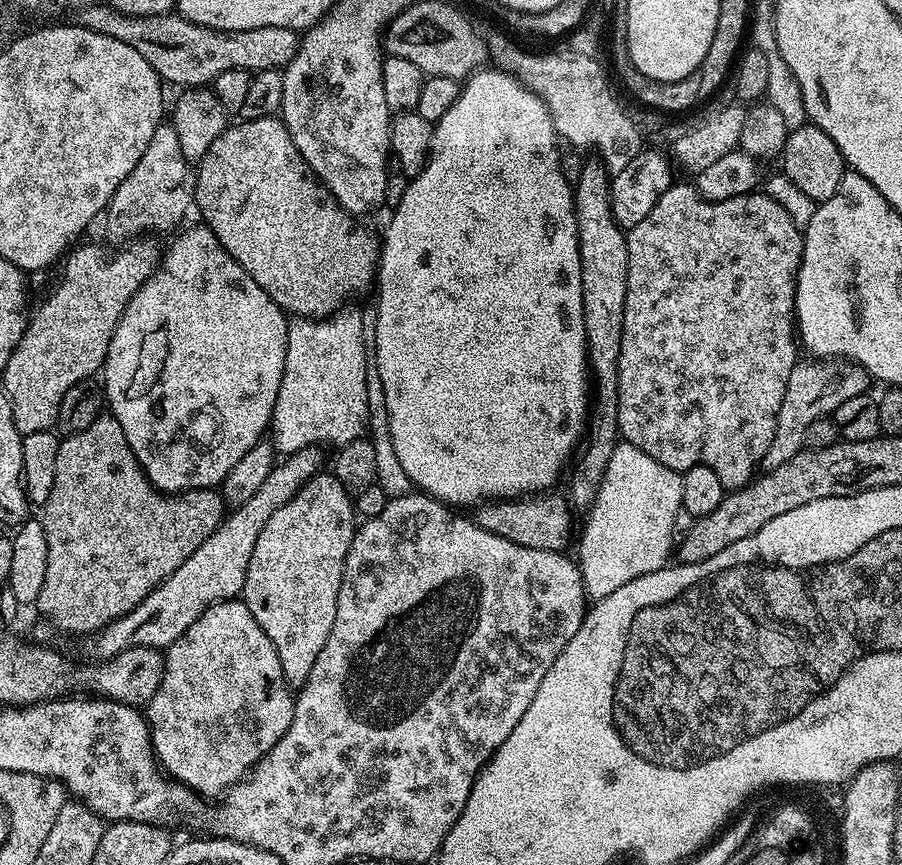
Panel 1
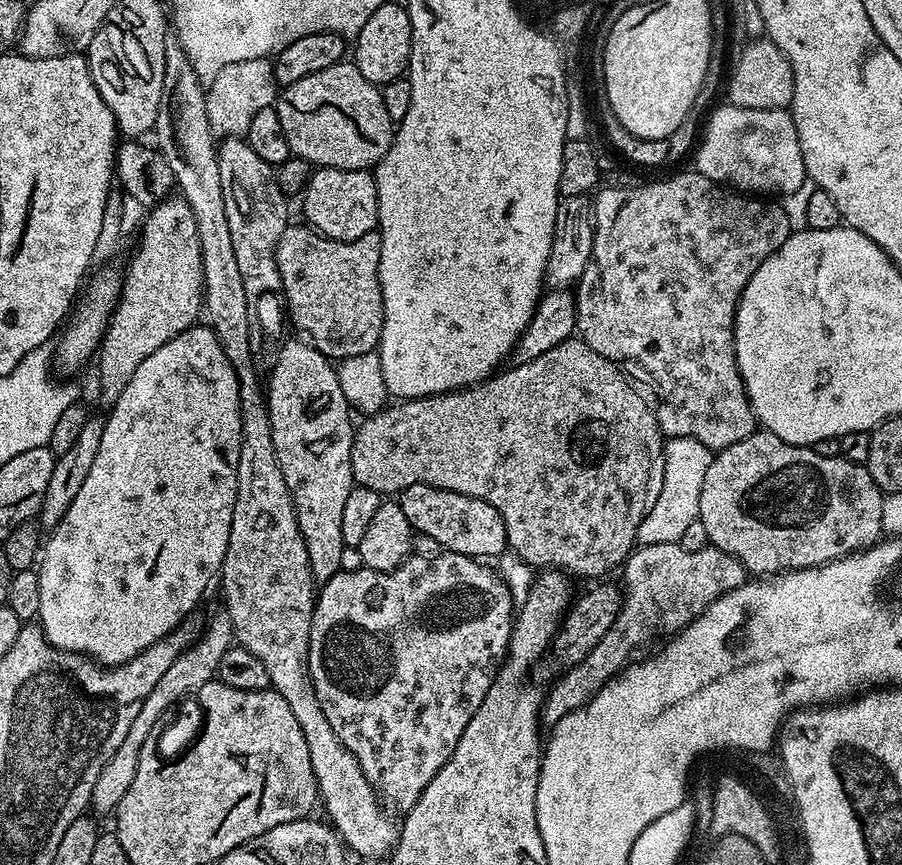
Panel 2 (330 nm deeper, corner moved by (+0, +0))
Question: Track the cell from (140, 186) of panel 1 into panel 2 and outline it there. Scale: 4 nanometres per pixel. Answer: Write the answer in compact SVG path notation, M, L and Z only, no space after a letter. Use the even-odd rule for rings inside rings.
M267 59L230 62L230 66L222 66L222 70L218 70L218 78L207 85L204 98L206 118L217 137L240 138L247 133L254 114L273 107L277 95L278 85Z

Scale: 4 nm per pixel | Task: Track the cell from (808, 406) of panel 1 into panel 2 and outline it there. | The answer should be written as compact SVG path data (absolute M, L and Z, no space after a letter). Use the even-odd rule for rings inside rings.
M679 542L674 544L650 543L639 545L633 549L631 555L622 566L624 580L622 591L624 603L620 605L618 615L609 631L599 640L598 645L590 650L590 654L567 669L556 685L553 686L542 700L542 720L545 725L551 726L560 721L566 714L578 710L582 705L588 704L598 694L598 690L606 681L612 679L631 659L630 652L656 636L671 637L682 631L692 620L697 620L710 605L722 594L742 586L746 582L746 573L742 562L730 554L711 546L702 550L686 550Z

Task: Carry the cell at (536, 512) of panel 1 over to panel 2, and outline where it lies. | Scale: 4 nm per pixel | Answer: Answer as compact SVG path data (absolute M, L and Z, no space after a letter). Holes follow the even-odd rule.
M419 484L399 493L398 503L402 506L402 514L406 514L406 522L410 522L413 533L420 535L421 532L422 535L429 536L434 543L440 544L436 546L443 551L473 558L498 558L508 548L502 514L498 514L498 510L490 506L490 502L482 502L482 498L470 498L466 494Z

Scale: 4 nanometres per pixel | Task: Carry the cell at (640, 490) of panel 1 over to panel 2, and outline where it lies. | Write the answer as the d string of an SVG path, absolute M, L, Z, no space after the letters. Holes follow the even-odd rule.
M669 436L665 439L662 494L658 494L658 502L654 502L650 514L646 514L646 518L642 518L642 526L638 526L636 538L641 545L677 543L682 534L686 534L690 522L698 519L702 481L706 479L706 470L710 470L713 455L713 449L702 446L702 442L694 438Z

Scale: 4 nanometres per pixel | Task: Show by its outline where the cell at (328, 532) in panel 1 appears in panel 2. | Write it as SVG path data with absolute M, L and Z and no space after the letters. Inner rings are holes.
M300 340L290 341L281 350L280 357L268 376L268 382L266 378L266 399L278 466L282 466L282 478L286 478L292 505L296 507L298 526L308 551L308 564L312 568L313 577L323 582L341 571L342 550L345 547L342 538L342 510L354 487L350 466L354 420L352 424L353 413L346 402L346 394L342 394L337 365L329 357L323 356L311 342Z

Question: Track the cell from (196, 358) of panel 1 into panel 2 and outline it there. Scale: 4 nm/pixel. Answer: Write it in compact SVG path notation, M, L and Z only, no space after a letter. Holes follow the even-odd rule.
M193 326L182 334L170 338L166 346L158 346L150 358L134 370L134 378L126 385L126 390L118 394L116 403L111 405L104 421L102 442L98 442L98 454L90 465L90 474L79 488L66 514L47 533L42 544L42 555L38 560L41 586L41 606L38 623L44 630L44 637L55 648L67 652L79 652L101 666L125 664L130 658L142 654L154 642L170 635L196 608L196 603L204 596L204 591L219 577L220 567L226 558L226 542L230 542L230 522L234 518L234 498L238 486L238 454L242 446L242 418L238 398L238 378L230 358L222 350L218 338L211 327Z

